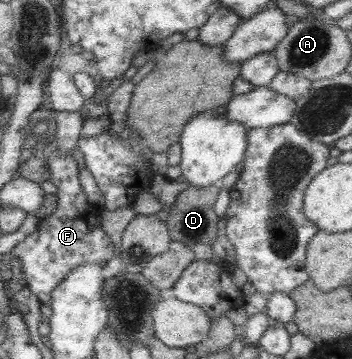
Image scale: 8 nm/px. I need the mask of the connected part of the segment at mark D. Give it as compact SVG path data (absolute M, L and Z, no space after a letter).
M220 184L204 188L191 185L178 195L176 203L168 207L170 217L166 221L174 241L180 241L191 248L196 243L208 243L209 245L216 243L216 239L218 239L218 219L220 217L216 215L214 205L216 205L220 188Z

